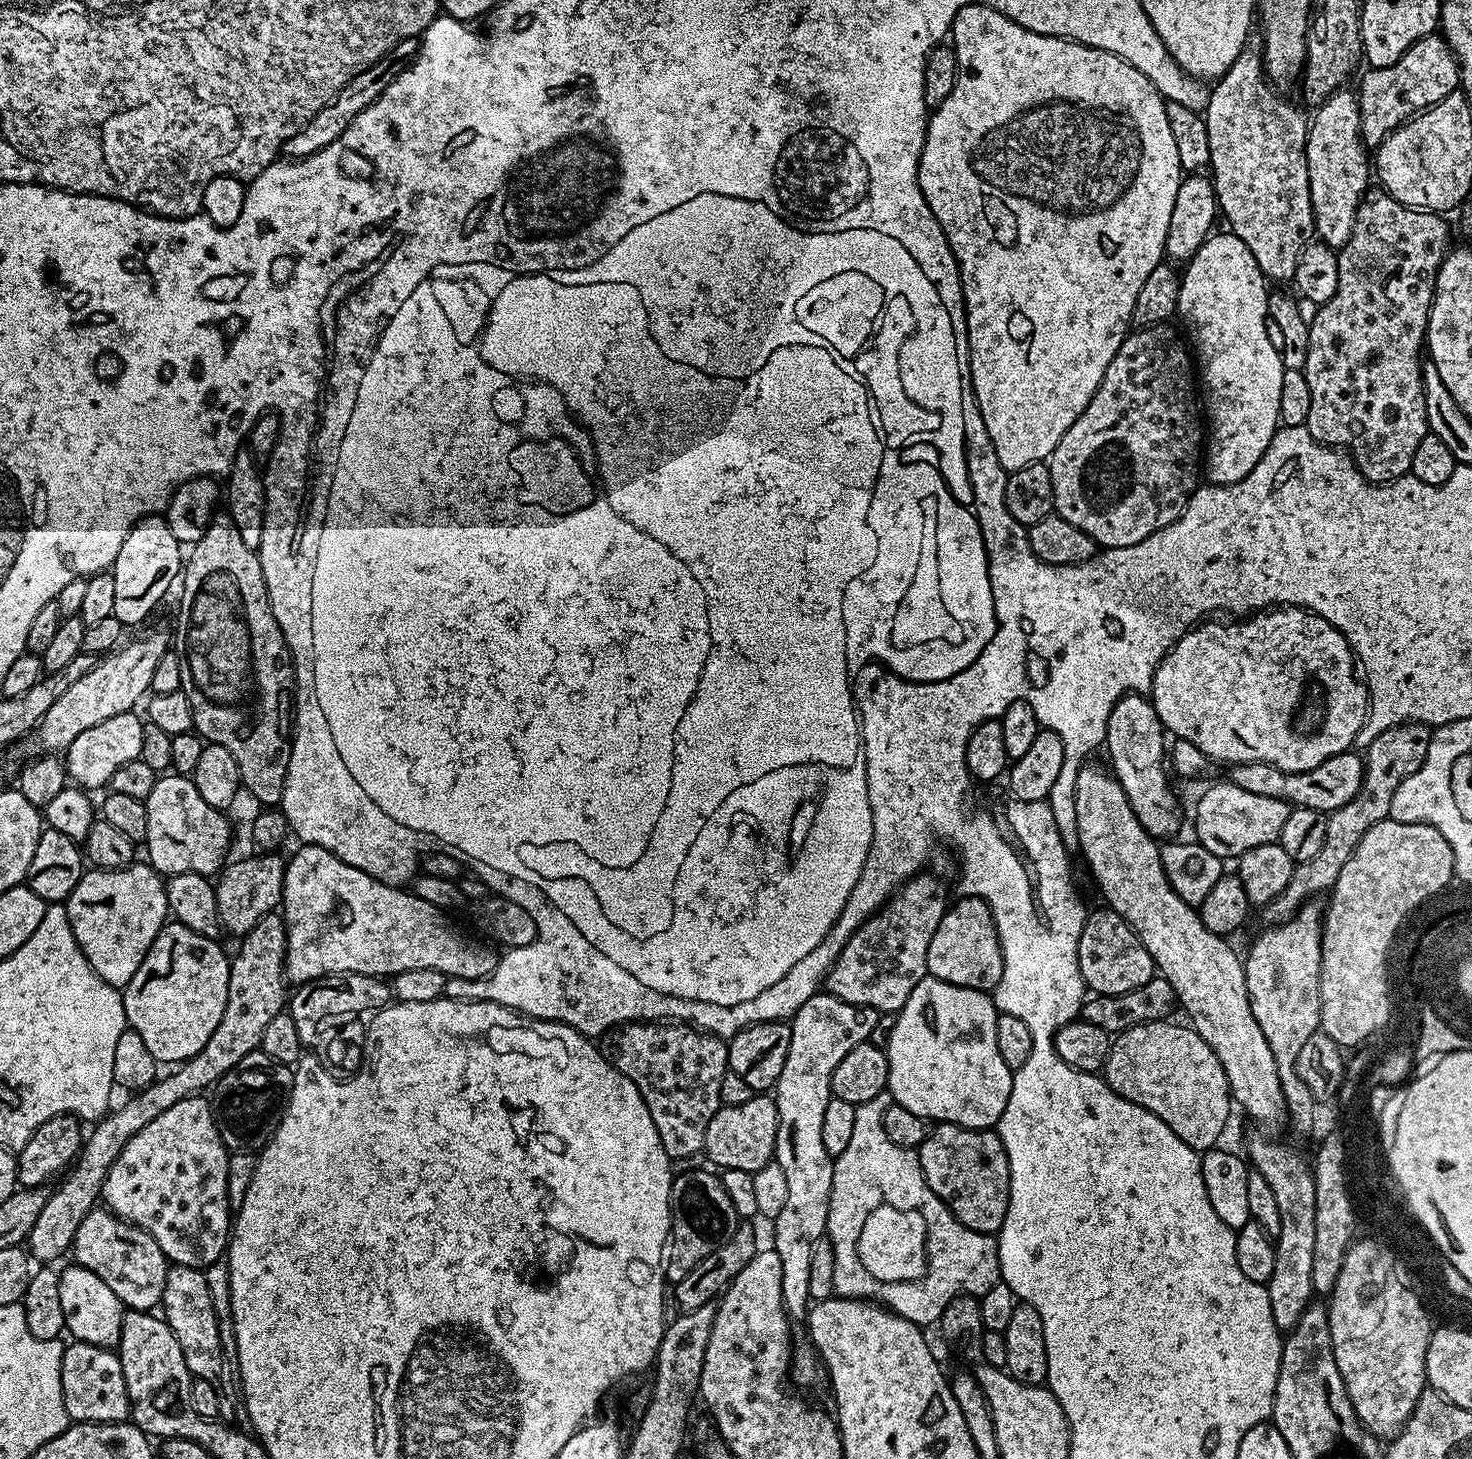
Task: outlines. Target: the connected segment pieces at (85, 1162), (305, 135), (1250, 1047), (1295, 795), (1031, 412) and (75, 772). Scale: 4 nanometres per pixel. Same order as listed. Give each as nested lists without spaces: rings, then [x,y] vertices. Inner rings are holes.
[[[279,911],[266,914],[266,918],[262,918],[254,930],[246,933],[239,944],[240,949],[236,956],[234,952],[230,960],[226,1010],[222,1014],[222,1022],[218,1022],[218,1030],[210,1034],[210,1042],[206,1042],[206,1046],[202,1046],[202,1050],[198,1050],[198,1054],[194,1054],[191,1060],[173,1067],[169,1076],[161,1075],[149,1088],[141,1088],[129,1095],[132,1097],[121,1108],[113,1107],[95,1121],[93,1128],[96,1129],[87,1133],[79,1156],[63,1179],[55,1185],[57,1188],[51,1189],[46,1206],[42,1206],[34,1226],[28,1231],[26,1248],[33,1261],[56,1262],[52,1260],[71,1249],[82,1218],[86,1218],[86,1214],[90,1214],[101,1199],[109,1166],[116,1161],[118,1154],[122,1154],[131,1136],[138,1134],[142,1126],[154,1122],[162,1110],[170,1110],[174,1102],[182,1102],[187,1096],[203,1093],[203,1088],[211,1089],[215,1086],[231,1068],[242,1062],[242,1058],[246,1058],[246,1054],[259,1049],[262,1030],[266,1030],[274,1014],[285,1011],[284,955],[288,949],[288,935],[283,915]]]
[[[415,39],[403,40],[394,45],[382,58],[378,58],[378,62],[374,62],[362,74],[355,76],[330,103],[322,106],[322,110],[318,110],[318,114],[314,114],[314,118],[310,118],[310,122],[302,126],[302,130],[286,138],[282,149],[283,155],[292,160],[303,160],[305,156],[312,156],[315,152],[320,152],[326,146],[330,146],[330,142],[334,142],[348,129],[348,124],[359,112],[369,108],[384,93],[386,86],[390,86],[390,82],[394,82],[398,74],[408,69],[417,51],[418,44]]]
[[[1081,767],[1079,774],[1074,777],[1074,784],[1080,792],[1073,794],[1072,808],[1080,812],[1080,821],[1076,824],[1080,852],[1104,895],[1103,903],[1122,916],[1142,946],[1149,951],[1155,971],[1164,976],[1166,982],[1170,982],[1177,1005],[1181,1009],[1184,1007],[1184,1012],[1188,1015],[1187,1023],[1204,1039],[1206,1046],[1214,1050],[1218,1062],[1222,1062],[1231,1099],[1235,1103],[1237,1100],[1256,1120],[1278,1119],[1280,1112],[1282,1116],[1285,1111],[1284,1092],[1281,1090],[1274,1054],[1270,1050],[1270,1044],[1266,1042],[1266,1034],[1262,1034],[1262,1026],[1258,1026],[1254,1010],[1250,1010],[1241,953],[1236,953],[1225,937],[1206,930],[1206,926],[1202,926],[1199,911],[1178,898],[1160,861],[1161,845],[1140,825],[1134,810],[1130,810],[1130,802],[1122,786],[1111,771],[1104,769],[1103,772],[1100,768],[1088,767]]]
[[[1352,750],[1338,754],[1334,758],[1326,758],[1326,762],[1314,766],[1314,770],[1309,772],[1282,772],[1266,762],[1233,764],[1227,772],[1227,779],[1231,784],[1242,786],[1242,790],[1250,790],[1250,794],[1287,800],[1289,805],[1297,808],[1309,808],[1325,814],[1346,806],[1346,802],[1350,802],[1350,798],[1358,794],[1364,777],[1361,757]]]
[[[973,2],[970,6],[962,6],[962,10],[958,10],[958,14],[952,20],[950,44],[954,47],[957,56],[957,80],[954,82],[954,88],[950,91],[949,97],[937,108],[931,109],[928,117],[928,133],[924,139],[922,154],[918,162],[918,186],[934,214],[934,218],[938,218],[938,226],[942,226],[942,230],[946,234],[948,245],[960,271],[960,289],[964,295],[962,311],[968,327],[968,365],[972,379],[972,393],[976,399],[978,410],[982,414],[982,422],[986,422],[986,434],[990,434],[990,442],[994,442],[994,454],[998,454],[998,462],[1005,472],[1017,472],[1022,466],[1039,464],[1051,457],[1058,442],[1062,442],[1062,434],[1066,434],[1066,430],[1070,430],[1070,426],[1074,426],[1074,422],[1080,417],[1082,410],[1086,410],[1090,398],[1094,398],[1094,394],[1102,382],[1102,374],[1106,374],[1106,366],[1110,366],[1114,354],[1118,354],[1118,346],[1122,346],[1125,336],[1130,331],[1134,302],[1138,302],[1138,290],[1142,290],[1142,282],[1146,282],[1150,270],[1157,268],[1165,259],[1166,230],[1170,230],[1170,214],[1174,211],[1174,198],[1178,198],[1182,169],[1178,158],[1178,146],[1174,146],[1174,134],[1170,131],[1170,118],[1166,118],[1166,101],[1150,82],[1150,78],[1146,78],[1146,74],[1134,70],[1134,66],[1130,66],[1130,62],[1126,62],[1106,50],[1098,50],[1080,44],[1076,40],[1063,40],[1053,36],[1034,34],[1034,30],[1026,30],[1022,26],[1018,26],[1018,22],[1011,20],[1007,11],[991,8],[983,2]]]
[[[131,711],[118,714],[118,718],[106,718],[106,722],[98,722],[98,726],[90,726],[90,730],[74,738],[74,742],[66,749],[66,772],[73,785],[85,790],[103,789],[118,766],[126,766],[126,762],[140,758],[145,721],[141,717],[139,720],[136,715],[135,711]]]

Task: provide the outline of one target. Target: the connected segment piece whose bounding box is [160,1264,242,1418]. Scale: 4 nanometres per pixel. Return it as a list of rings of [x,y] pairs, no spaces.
[[[171,1265],[167,1272],[166,1287],[160,1303],[163,1319],[174,1330],[174,1336],[178,1340],[178,1346],[182,1349],[182,1356],[186,1366],[199,1380],[210,1382],[216,1386],[219,1394],[219,1417],[230,1418],[239,1414],[242,1404],[241,1393],[224,1384],[222,1370],[224,1369],[224,1357],[222,1356],[221,1339],[218,1337],[217,1316],[214,1314],[213,1302],[210,1299],[210,1290],[206,1284],[206,1278],[201,1269]]]

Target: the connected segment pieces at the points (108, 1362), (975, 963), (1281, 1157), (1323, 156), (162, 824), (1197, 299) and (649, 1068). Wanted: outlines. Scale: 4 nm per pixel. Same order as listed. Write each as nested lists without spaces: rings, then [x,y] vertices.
[[[72,1340],[62,1354],[62,1398],[66,1402],[69,1421],[78,1424],[119,1424],[127,1421],[129,1419],[128,1391],[119,1355],[111,1348]]]
[[[961,895],[959,899],[945,912],[938,930],[934,930],[934,938],[930,938],[930,950],[926,950],[928,975],[954,986],[991,993],[1002,978],[1004,961],[992,908],[977,896]]]
[[[1272,1140],[1250,1141],[1246,1156],[1251,1167],[1258,1174],[1262,1174],[1270,1190],[1274,1190],[1274,1198],[1278,1202],[1278,1214],[1282,1214],[1280,1233],[1274,1238],[1276,1245],[1274,1274],[1268,1280],[1266,1287],[1270,1294],[1270,1311],[1274,1313],[1274,1322],[1281,1330],[1290,1330],[1314,1300],[1310,1282],[1314,1258],[1314,1210],[1316,1209],[1312,1173],[1307,1163],[1300,1164],[1299,1158],[1290,1149],[1283,1148]]]
[[[1348,91],[1335,92],[1326,103],[1315,109],[1316,117],[1313,115],[1308,125],[1306,146],[1315,235],[1319,243],[1337,250],[1350,238],[1360,199],[1370,188],[1370,156],[1360,138],[1360,102],[1355,91]]]
[[[179,774],[161,775],[154,782],[154,790],[150,790],[146,803],[146,860],[161,877],[193,872],[212,878],[225,867],[229,859],[228,847],[232,844],[232,828],[224,817],[227,815],[221,809],[210,806],[210,802],[198,794],[198,786],[194,786],[191,778]]]
[[[1231,230],[1223,231],[1209,235],[1203,246],[1192,255],[1192,259],[1187,261],[1185,268],[1188,269],[1183,269],[1180,278],[1180,293],[1176,307],[1179,319],[1184,319],[1184,324],[1188,327],[1186,336],[1190,341],[1191,351],[1194,353],[1195,367],[1198,369],[1198,392],[1202,397],[1202,412],[1206,417],[1206,451],[1202,456],[1202,472],[1203,475],[1208,475],[1206,480],[1210,484],[1242,482],[1242,478],[1246,478],[1246,474],[1250,474],[1250,470],[1254,470],[1254,466],[1258,466],[1262,454],[1266,454],[1266,446],[1270,446],[1277,427],[1281,423],[1280,403],[1284,400],[1284,376],[1286,377],[1282,358],[1278,354],[1278,350],[1274,350],[1274,342],[1270,342],[1270,334],[1268,333],[1268,294],[1270,288],[1266,283],[1266,277],[1261,272],[1258,262],[1254,262],[1254,254],[1250,254],[1250,246],[1246,246],[1246,242],[1242,242],[1242,238],[1238,238]]]
[[[628,1022],[620,1027],[624,1028],[616,1028],[613,1032],[606,1033],[604,1041],[599,1041],[598,1047],[600,1051],[607,1055],[619,1072],[626,1074],[626,1078],[630,1078],[630,1082],[634,1082],[634,1086],[638,1086],[638,1094],[642,1094],[642,1102],[646,1102],[646,1110],[650,1110],[650,1118],[654,1118],[654,1126],[658,1130],[658,1138],[662,1138],[662,1150],[666,1150],[669,1160],[679,1162],[679,1160],[688,1160],[691,1156],[697,1155],[699,1157],[704,1151],[706,1126],[710,1126],[710,1118],[714,1118],[714,1114],[722,1106],[720,1103],[720,1087],[722,1086],[722,1078],[729,1072],[727,1043],[719,1036],[713,1036],[712,1033],[703,1030],[697,1030],[684,1022]]]

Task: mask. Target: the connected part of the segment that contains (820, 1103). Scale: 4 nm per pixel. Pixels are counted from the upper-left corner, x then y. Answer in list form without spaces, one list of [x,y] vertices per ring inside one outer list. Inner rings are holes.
[[[820,990],[817,991],[816,995],[811,996],[806,1003],[795,1009],[794,1015],[790,1020],[792,1026],[790,1050],[786,1054],[786,1062],[782,1066],[782,1074],[778,1074],[778,1082],[774,1089],[774,1099],[776,1102],[776,1109],[778,1110],[778,1134],[776,1135],[776,1155],[774,1157],[774,1162],[778,1166],[782,1166],[782,1170],[786,1173],[787,1187],[786,1206],[782,1206],[782,1214],[778,1214],[774,1221],[774,1227],[776,1227],[776,1244],[774,1244],[774,1251],[778,1254],[778,1259],[782,1262],[782,1302],[784,1303],[784,1312],[793,1325],[803,1325],[805,1323],[810,1307],[810,1257],[812,1251],[814,1251],[814,1242],[825,1239],[828,1230],[828,1207],[830,1206],[830,1194],[832,1193],[832,1183],[834,1182],[834,1157],[828,1154],[825,1147],[822,1146],[821,1129],[822,1118],[825,1117],[827,1103],[833,1098],[832,1075],[834,1074],[834,1066],[838,1066],[838,1062],[842,1062],[842,1058],[846,1058],[849,1048],[863,1044],[869,1039],[871,1031],[874,1030],[880,1015],[881,1013],[876,1012],[872,1008],[858,1006],[857,1004],[851,1004],[850,1002],[842,1002],[842,998],[832,995],[831,992]]]

